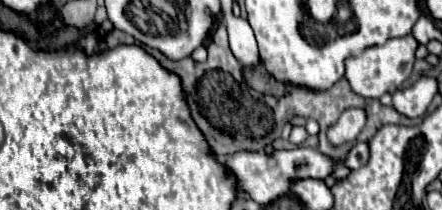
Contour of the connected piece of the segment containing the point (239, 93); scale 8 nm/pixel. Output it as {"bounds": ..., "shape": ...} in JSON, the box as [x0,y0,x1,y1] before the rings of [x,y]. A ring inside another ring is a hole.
{"bounds":[147,23,417,157],"shape":[[[223,23],[217,25],[217,29],[207,45],[209,57],[205,63],[197,63],[191,57],[185,57],[181,61],[169,61],[163,53],[159,53],[155,49],[147,47],[147,51],[153,57],[157,57],[161,61],[161,65],[165,65],[169,71],[177,73],[183,79],[183,85],[185,85],[185,91],[189,97],[189,105],[193,109],[193,119],[197,121],[197,125],[205,133],[205,137],[209,137],[209,145],[213,145],[213,153],[217,153],[217,157],[233,155],[237,151],[263,151],[267,145],[271,145],[277,139],[277,135],[281,135],[283,123],[289,123],[297,115],[313,117],[321,125],[319,149],[321,149],[321,153],[325,153],[329,157],[345,155],[347,145],[345,147],[323,147],[323,133],[327,133],[327,129],[331,125],[335,125],[339,115],[347,109],[359,107],[367,115],[367,123],[365,123],[363,131],[359,133],[357,141],[371,139],[375,135],[375,131],[381,129],[383,125],[417,125],[417,119],[409,119],[409,117],[397,113],[393,107],[381,105],[377,99],[357,97],[357,93],[353,93],[349,89],[349,83],[345,79],[337,81],[327,91],[311,93],[309,89],[297,89],[283,99],[275,99],[275,97],[269,97],[269,95],[263,95],[263,93],[251,89],[243,81],[243,67],[237,65],[237,59],[233,57],[231,49],[229,49],[227,29]]]}

